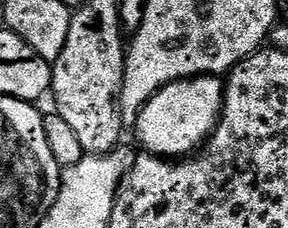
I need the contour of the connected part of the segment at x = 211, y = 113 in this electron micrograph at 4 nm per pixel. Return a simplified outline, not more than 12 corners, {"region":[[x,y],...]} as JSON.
{"region":[[188,77],[136,116],[145,154],[183,159],[216,128],[225,82]]}

